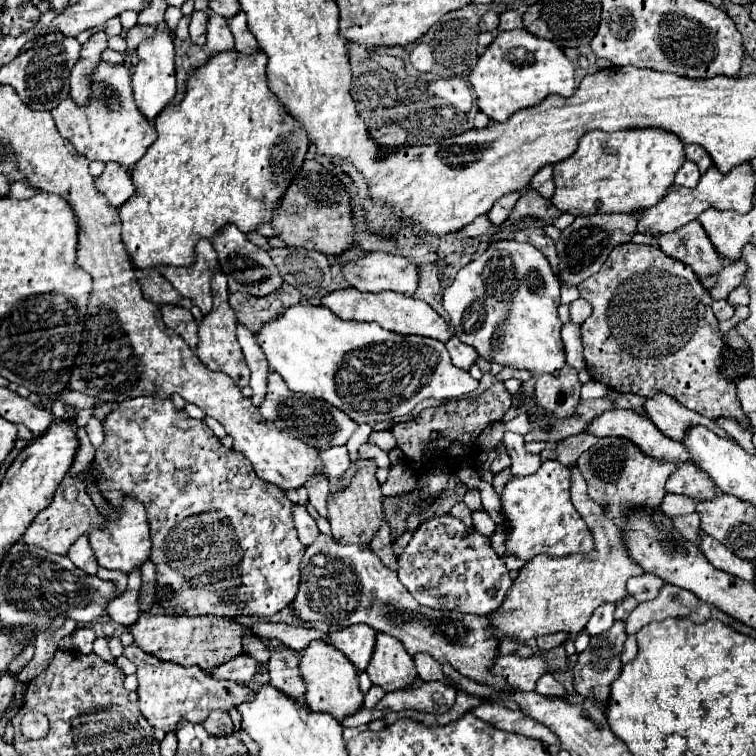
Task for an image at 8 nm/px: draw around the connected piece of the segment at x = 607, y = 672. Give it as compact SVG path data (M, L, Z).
M616 621L612 629L608 629L604 635L592 637L590 647L578 655L578 663L574 665L574 689L584 699L596 699L600 703L600 709L606 711L608 697L610 697L610 685L620 677L622 671L622 647L626 641L626 629L622 621Z

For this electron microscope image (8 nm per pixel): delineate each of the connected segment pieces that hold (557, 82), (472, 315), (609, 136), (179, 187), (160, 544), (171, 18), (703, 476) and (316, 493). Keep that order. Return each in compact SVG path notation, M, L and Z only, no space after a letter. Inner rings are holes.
M512 29L498 33L486 47L470 73L470 83L476 93L476 101L482 113L492 121L506 121L520 109L534 107L548 95L556 93L570 97L574 93L574 65L552 41L540 39L526 29Z
M496 241L496 243L492 243L480 257L476 257L476 259L470 261L464 269L460 269L458 275L456 275L456 279L454 279L454 283L444 291L444 309L446 309L446 313L450 315L450 325L454 327L454 335L456 335L462 343L474 347L474 349L478 351L478 355L480 355L482 359L486 359L486 361L494 361L494 363L498 363L498 365L512 367L512 369L526 369L526 371L532 373L532 377L540 377L540 375L544 375L544 373L556 377L556 375L560 375L562 367L566 365L564 343L562 343L562 337L560 337L562 321L558 319L558 313L556 313L558 305L560 305L560 281L552 275L552 269L550 269L546 257L544 257L534 245L530 245L530 243L518 243L518 241Z
M590 131L580 139L578 149L570 159L554 165L556 193L552 205L558 207L558 211L576 217L596 213L636 213L656 205L666 195L684 159L684 143L674 135L668 135L668 131Z
M236 51L212 55L212 63L204 71L188 77L184 101L180 105L168 105L154 119L158 139L132 167L136 193L118 209L122 243L134 267L190 267L196 261L194 247L200 239L212 239L230 223L248 235L272 221L272 211L306 159L310 139L296 119L284 119L286 109L278 105L278 97L266 83L266 63L268 59L262 51L246 59L240 59Z
M136 397L136 399L128 399L122 401L116 409L112 409L106 419L104 419L104 431L106 431L106 439L104 443L96 449L96 475L98 477L98 487L102 491L102 497L116 509L124 503L126 497L136 497L148 515L148 523L150 523L150 539L152 539L152 563L156 567L156 583L158 589L170 589L170 595L164 599L158 599L160 605L164 607L166 615L216 615L216 617L226 617L226 619L234 619L238 615L254 615L254 617L270 617L274 613L278 613L280 609L288 607L298 591L300 585L300 561L304 557L304 547L300 547L300 539L296 535L296 527L294 527L294 519L292 519L292 509L294 503L286 497L286 493L280 487L272 487L270 483L264 483L256 471L252 469L252 463L248 459L244 459L244 455L240 455L234 449L226 449L222 447L220 439L210 431L210 427L204 421L196 421L192 417L188 417L184 411L178 411L172 401L168 397ZM228 549L256 549L256 563L252 563L254 567L250 567L250 563L244 563L240 567L240 579L232 585L228 585ZM214 569L218 571L216 581L222 581L222 585L218 585L218 593L214 593Z
M168 7L168 9L166 9L164 23L166 23L166 27L168 27L170 33L176 31L176 25L178 25L180 19L182 19L182 11L180 11L180 9L176 9L176 7Z
M692 463L680 465L666 483L666 493L686 495L698 501L708 501L716 495L716 485L708 473L692 467Z
M318 475L318 477L312 477L312 479L308 481L306 489L308 489L308 495L310 495L312 507L320 513L320 517L328 519L326 497L328 497L328 491L330 491L330 481L328 481L324 475Z

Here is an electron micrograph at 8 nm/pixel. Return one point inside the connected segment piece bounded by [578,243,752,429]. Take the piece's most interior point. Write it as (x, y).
(652, 331)

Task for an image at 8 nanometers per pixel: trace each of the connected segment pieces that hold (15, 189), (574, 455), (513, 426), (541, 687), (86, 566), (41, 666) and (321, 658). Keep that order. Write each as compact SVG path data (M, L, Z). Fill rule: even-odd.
M11 183L9 198L11 199L28 199L30 195L36 195L38 189L30 187L26 183Z
M580 433L580 435L572 435L566 441L560 441L556 445L556 459L566 465L572 467L576 463L576 459L580 457L580 453L584 453L586 449L590 449L598 439L590 433Z
M520 413L520 415L514 417L512 421L508 421L505 427L506 430L512 431L512 433L525 436L532 429L532 425L530 425L530 415L528 415L528 413Z
M544 675L544 679L540 679L540 683L536 683L536 693L542 693L546 697L560 697L560 699L568 697L564 685L558 683L552 675Z
M82 535L82 537L70 547L68 557L70 557L70 561L72 561L78 569L88 571L88 575L96 575L98 563L96 563L96 557L94 557L94 553L92 553L92 547L90 547L86 535Z
M66 619L64 621L64 625L62 627L58 627L58 629L46 629L42 635L38 635L36 637L36 641L34 641L34 657L32 657L32 661L22 669L22 673L18 673L18 681L22 681L22 683L28 683L28 681L32 681L36 675L40 675L40 671L44 671L46 667L48 667L48 663L52 661L52 657L54 657L54 653L56 653L56 649L58 649L58 643L60 643L60 639L62 637L66 637L66 635L70 635L74 629L76 629L76 621L72 621L72 619Z
M314 641L310 647L306 647L300 659L300 673L304 675L306 683L304 701L312 711L330 713L336 721L342 723L346 717L354 715L364 705L364 693L358 685L358 671L334 645Z

